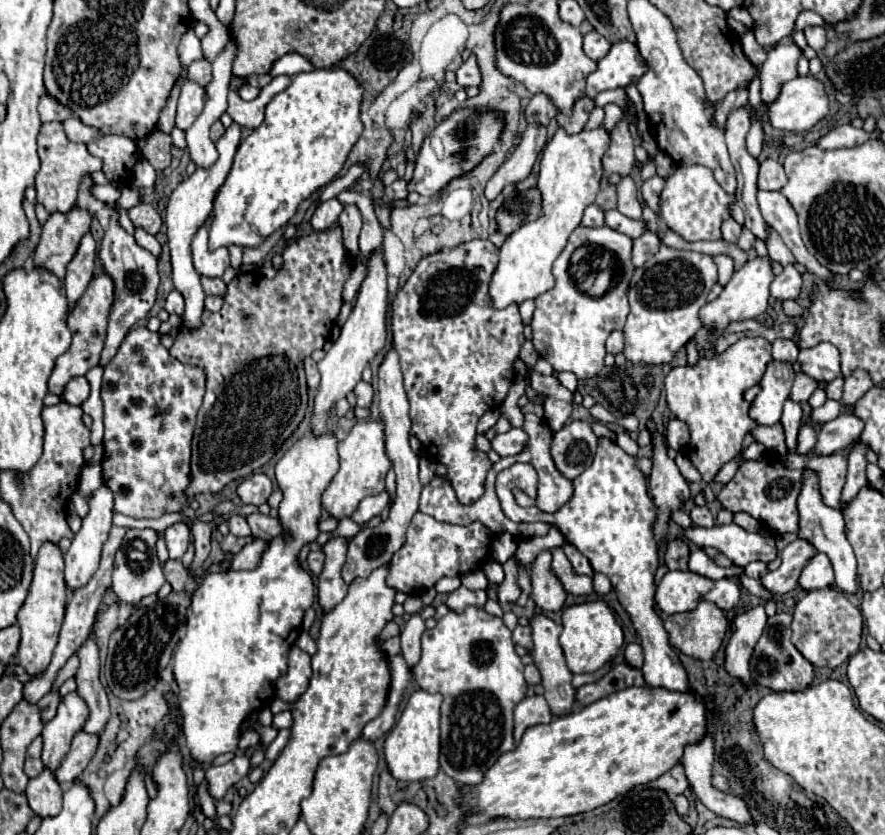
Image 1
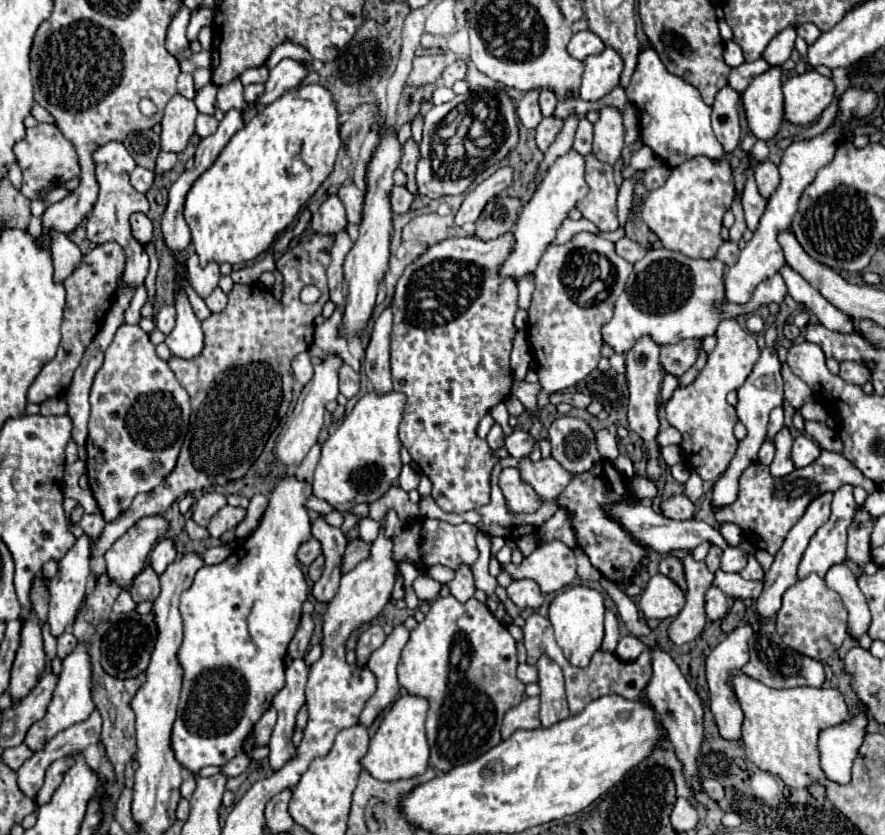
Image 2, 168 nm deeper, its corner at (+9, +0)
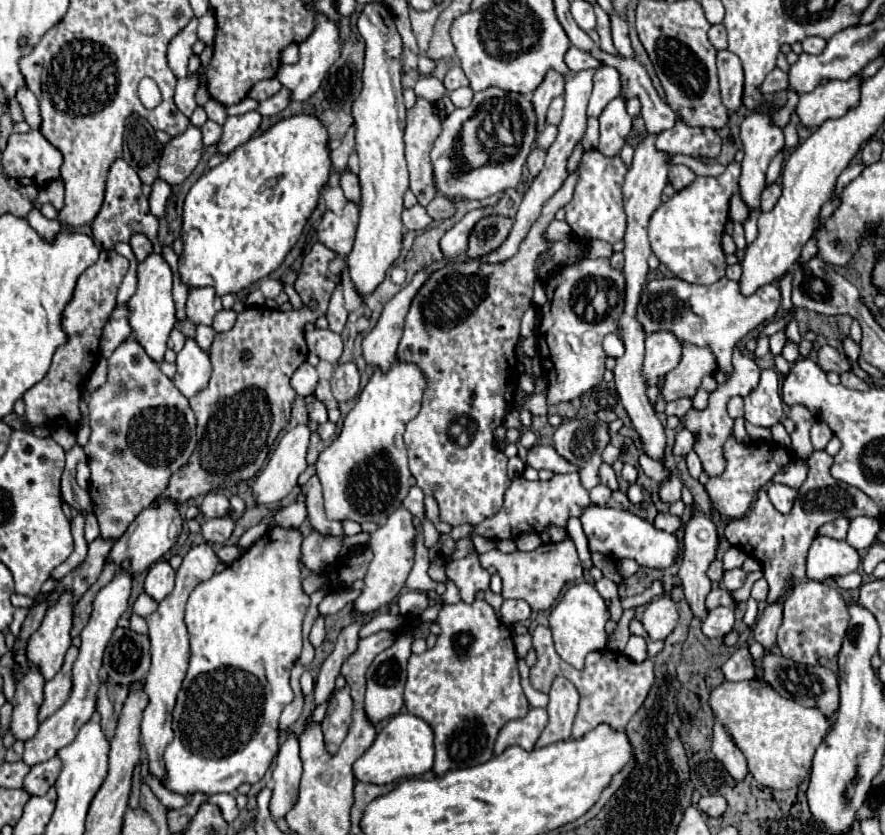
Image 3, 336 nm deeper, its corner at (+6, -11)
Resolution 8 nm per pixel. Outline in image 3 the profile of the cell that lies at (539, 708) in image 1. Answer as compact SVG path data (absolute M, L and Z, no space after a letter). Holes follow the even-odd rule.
M529 709L529 713L523 719L507 723L495 741L493 753L499 755L511 745L519 745L525 751L531 751L535 747L535 741L539 739L541 731L547 725L547 711L545 709Z

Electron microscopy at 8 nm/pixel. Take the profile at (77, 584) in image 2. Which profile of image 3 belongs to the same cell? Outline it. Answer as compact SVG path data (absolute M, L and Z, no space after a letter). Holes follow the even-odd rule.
M63 593L57 605L49 607L41 627L27 639L29 665L37 667L45 681L53 679L63 665L65 651L71 647L75 599L71 593Z

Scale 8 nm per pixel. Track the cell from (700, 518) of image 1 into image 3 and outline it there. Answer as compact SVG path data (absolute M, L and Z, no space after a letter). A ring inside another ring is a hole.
M659 513L653 521L653 525L661 531L667 531L667 533L675 533L679 527L681 527L681 519L679 517L673 517L669 513Z

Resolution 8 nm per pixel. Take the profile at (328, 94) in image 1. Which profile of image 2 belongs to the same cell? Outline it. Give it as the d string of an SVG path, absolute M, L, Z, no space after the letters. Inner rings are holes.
M306 84L282 94L232 136L212 168L194 182L186 196L184 218L192 230L192 246L200 258L200 266L206 266L210 258L218 264L240 264L254 260L270 248L274 238L296 218L306 200L334 170L342 144L338 116L330 90L320 84Z

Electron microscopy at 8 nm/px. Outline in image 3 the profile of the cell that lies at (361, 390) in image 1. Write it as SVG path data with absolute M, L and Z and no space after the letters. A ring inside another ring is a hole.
M341 363L331 377L331 391L337 401L351 401L359 393L359 371L355 363Z

